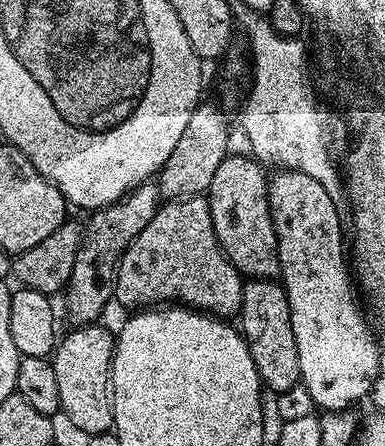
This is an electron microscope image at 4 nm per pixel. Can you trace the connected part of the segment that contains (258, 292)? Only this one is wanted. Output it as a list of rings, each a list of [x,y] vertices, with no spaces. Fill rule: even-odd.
[[[275,279],[244,280],[237,325],[257,363],[257,375],[264,390],[287,393],[301,381],[301,359],[297,359],[297,338],[293,335],[293,319],[289,315],[289,299],[282,284]]]

